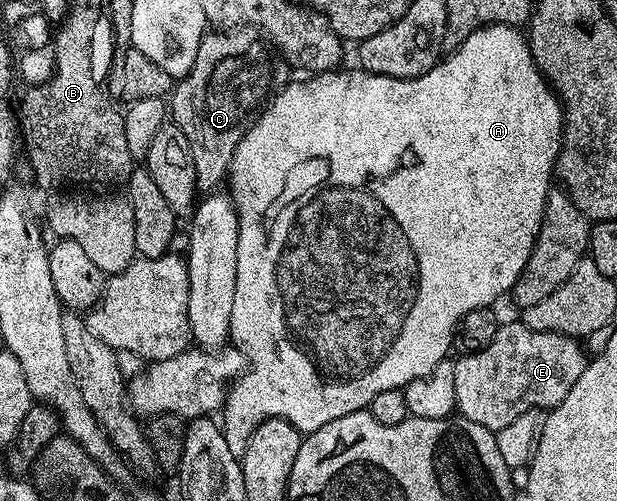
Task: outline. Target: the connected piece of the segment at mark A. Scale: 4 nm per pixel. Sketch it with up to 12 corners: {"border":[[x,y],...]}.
{"border":[[527,36],[236,145],[222,436],[428,377],[536,245]]}

